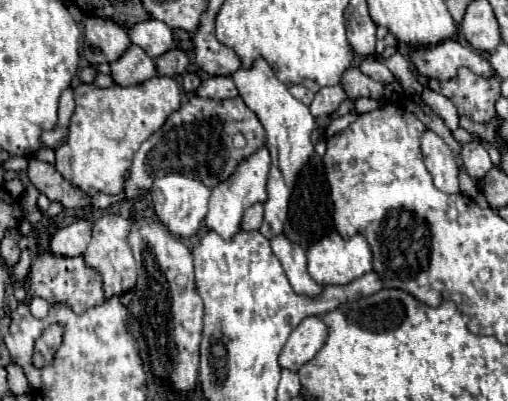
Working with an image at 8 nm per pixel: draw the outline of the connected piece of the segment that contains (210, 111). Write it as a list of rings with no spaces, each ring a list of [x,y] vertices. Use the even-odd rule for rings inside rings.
[[[192,95],[188,103],[174,111],[166,119],[164,127],[150,135],[136,151],[134,163],[130,167],[130,179],[126,181],[126,197],[134,199],[136,195],[148,193],[156,177],[164,177],[170,173],[180,173],[194,179],[198,179],[200,175],[202,183],[212,189],[228,179],[234,173],[236,165],[252,155],[258,147],[262,147],[264,141],[266,131],[256,113],[246,107],[242,97],[212,101]],[[236,137],[244,137],[244,145],[236,145]]]

